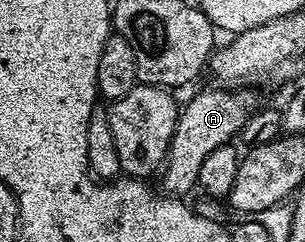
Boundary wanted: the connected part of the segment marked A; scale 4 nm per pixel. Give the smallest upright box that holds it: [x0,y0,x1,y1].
[161,90,249,198]

